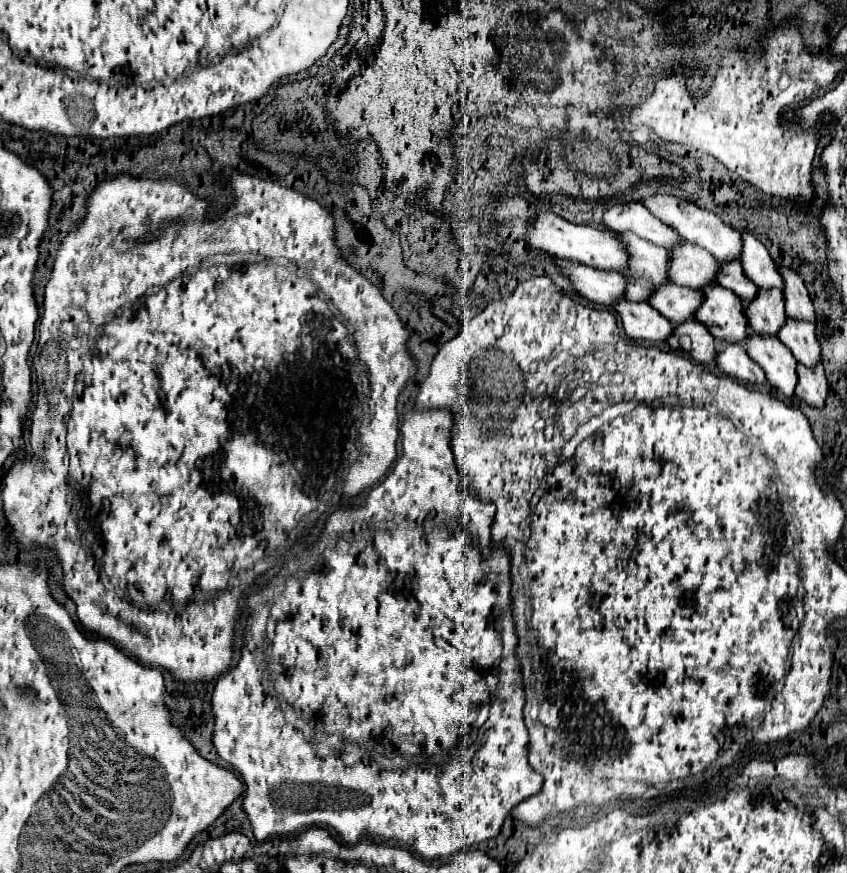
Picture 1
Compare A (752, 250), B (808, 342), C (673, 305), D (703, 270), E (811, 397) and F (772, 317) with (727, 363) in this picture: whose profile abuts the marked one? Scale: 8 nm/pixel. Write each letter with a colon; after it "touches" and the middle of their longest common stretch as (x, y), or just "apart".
A: apart
B: apart
C: apart
D: apart
E: apart
F: apart

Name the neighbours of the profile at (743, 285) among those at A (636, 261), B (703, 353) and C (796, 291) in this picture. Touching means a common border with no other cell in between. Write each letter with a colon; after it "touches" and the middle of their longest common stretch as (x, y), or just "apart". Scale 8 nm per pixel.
A: apart
B: apart
C: apart

